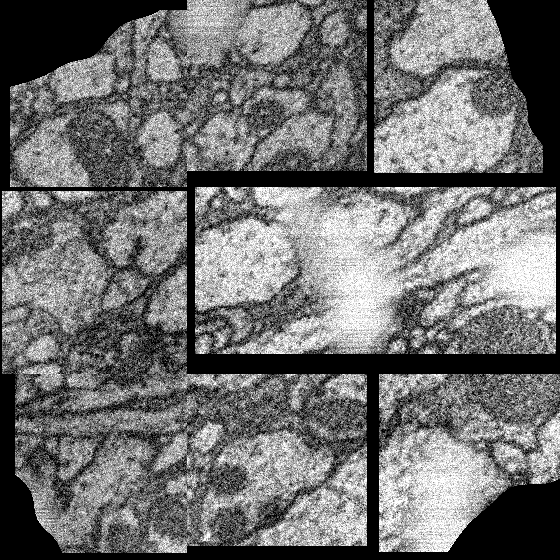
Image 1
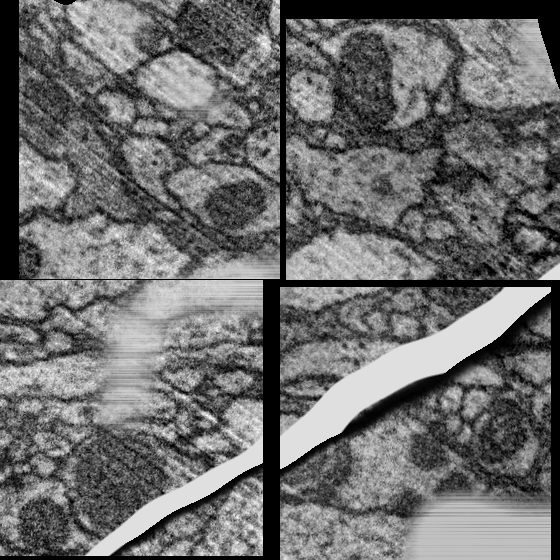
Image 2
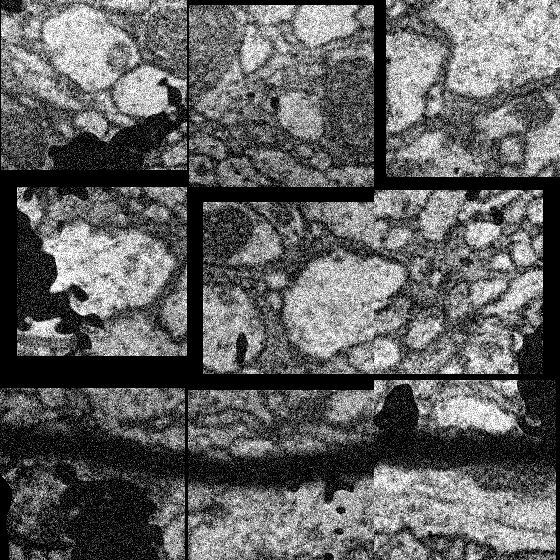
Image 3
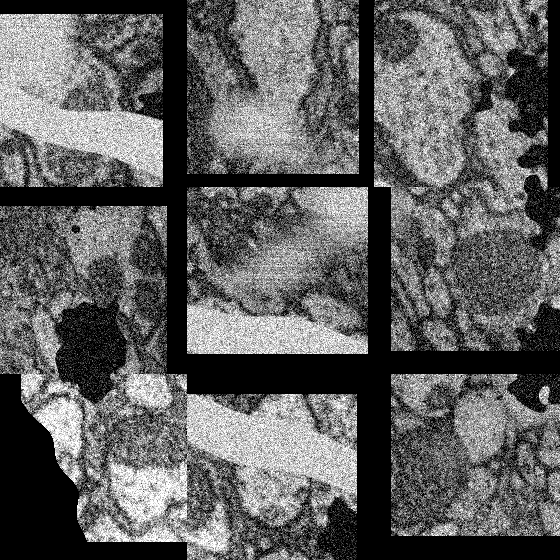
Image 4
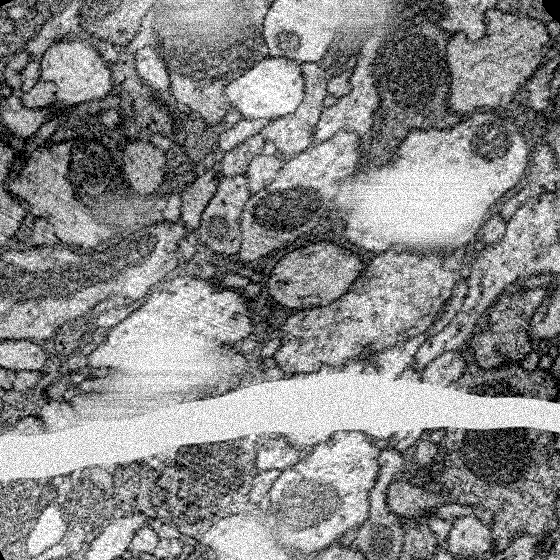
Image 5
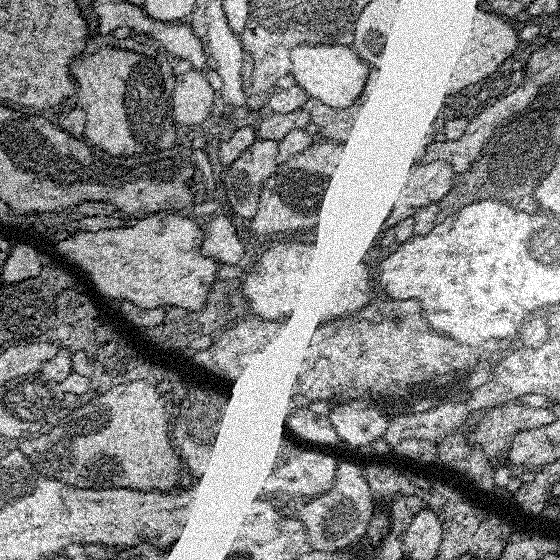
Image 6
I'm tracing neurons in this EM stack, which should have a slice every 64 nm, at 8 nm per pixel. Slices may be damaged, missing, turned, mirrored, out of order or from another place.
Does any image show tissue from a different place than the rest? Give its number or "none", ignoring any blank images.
none

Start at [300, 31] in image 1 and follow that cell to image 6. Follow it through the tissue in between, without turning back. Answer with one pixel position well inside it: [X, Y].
[335, 77]

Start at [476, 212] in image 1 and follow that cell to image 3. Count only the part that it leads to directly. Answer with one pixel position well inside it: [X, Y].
[52, 394]

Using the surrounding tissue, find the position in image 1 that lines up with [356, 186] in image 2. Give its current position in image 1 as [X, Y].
[160, 229]

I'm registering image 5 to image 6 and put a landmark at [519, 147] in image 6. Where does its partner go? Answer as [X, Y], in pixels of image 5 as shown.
[413, 72]

